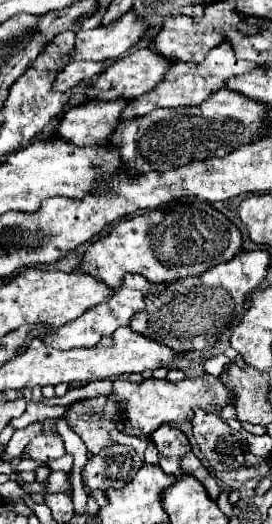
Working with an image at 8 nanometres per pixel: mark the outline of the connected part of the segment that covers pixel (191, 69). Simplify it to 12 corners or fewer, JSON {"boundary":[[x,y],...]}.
{"boundary":[[227,41],[201,63],[173,61],[123,119],[157,107],[201,105],[227,77],[249,71]]}

